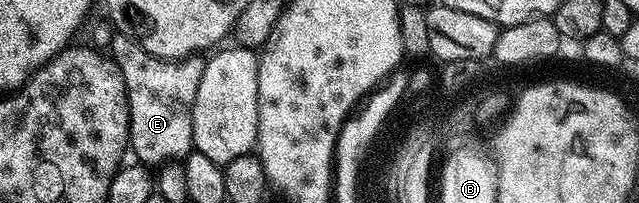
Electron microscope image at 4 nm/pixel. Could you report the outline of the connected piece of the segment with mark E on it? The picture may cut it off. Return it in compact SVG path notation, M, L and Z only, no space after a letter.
M114 35L111 40L111 58L123 74L123 82L129 99L129 148L138 161L146 166L160 166L168 162L177 162L194 151L193 146L193 107L195 93L199 91L199 78L203 78L206 57L194 54L184 60L161 60L147 54L128 36Z

